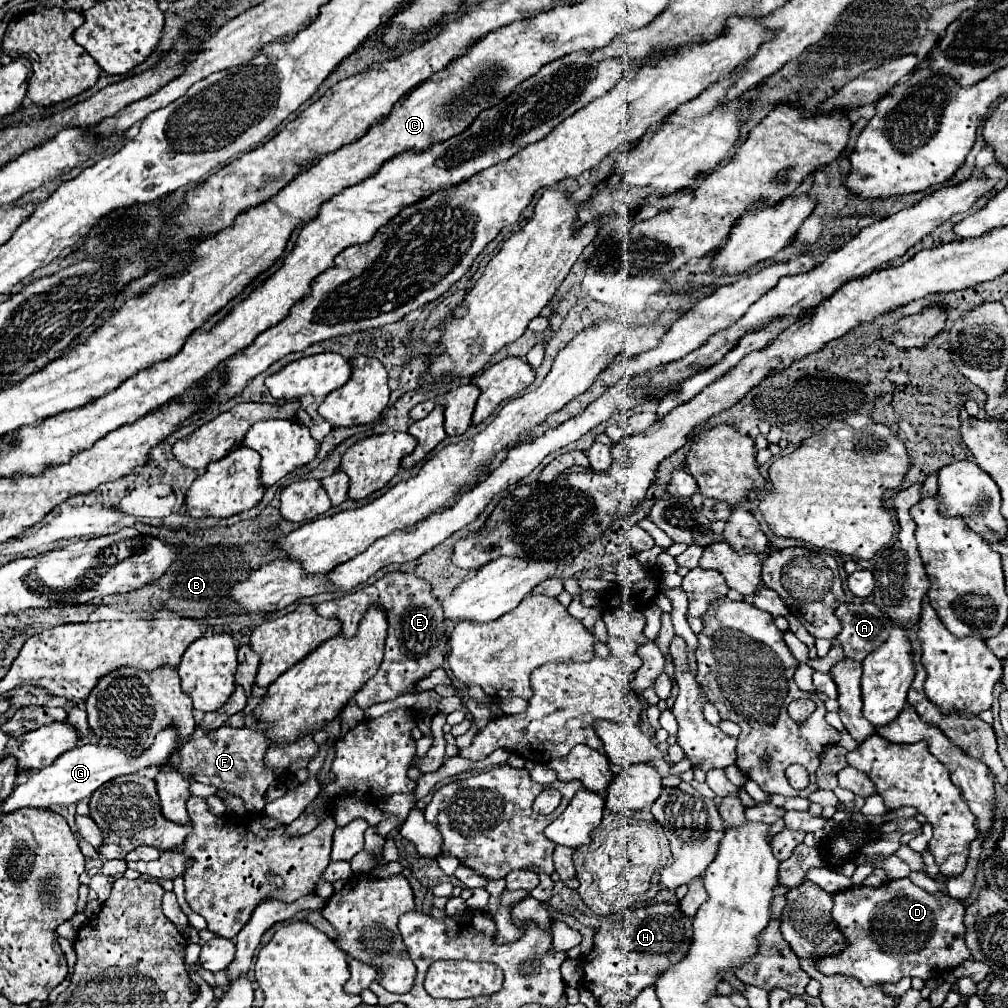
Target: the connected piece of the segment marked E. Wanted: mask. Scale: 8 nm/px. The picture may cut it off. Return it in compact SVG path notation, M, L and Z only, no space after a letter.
M391 572L385 578L377 580L371 586L361 588L359 592L345 594L339 600L323 602L315 610L323 618L337 618L343 624L341 634L349 638L349 634L357 632L359 622L363 620L365 612L369 606L379 606L387 614L387 642L385 642L385 658L375 674L363 690L355 694L355 702L361 710L377 704L377 702L387 702L393 700L405 692L411 692L415 682L419 678L427 678L433 670L445 666L447 658L447 624L443 616L443 608L439 600L431 594L431 584L415 574L405 574L405 572Z

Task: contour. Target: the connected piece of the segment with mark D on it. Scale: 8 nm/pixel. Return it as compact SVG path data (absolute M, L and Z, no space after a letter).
M901 878L877 888L853 886L837 892L833 900L833 918L849 948L819 958L817 968L823 974L847 974L865 986L895 982L903 976L939 980L949 970L971 960L971 952L965 946L965 906L951 896L929 894L909 878Z

